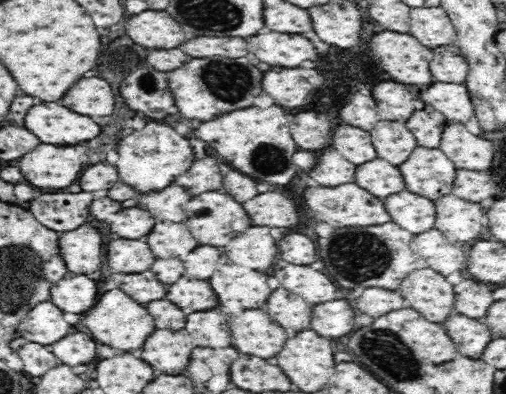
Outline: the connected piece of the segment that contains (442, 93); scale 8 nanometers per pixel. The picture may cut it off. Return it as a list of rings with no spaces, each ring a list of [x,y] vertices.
[[[431,83],[419,91],[419,98],[448,119],[468,124],[475,115],[470,94],[463,83]]]

